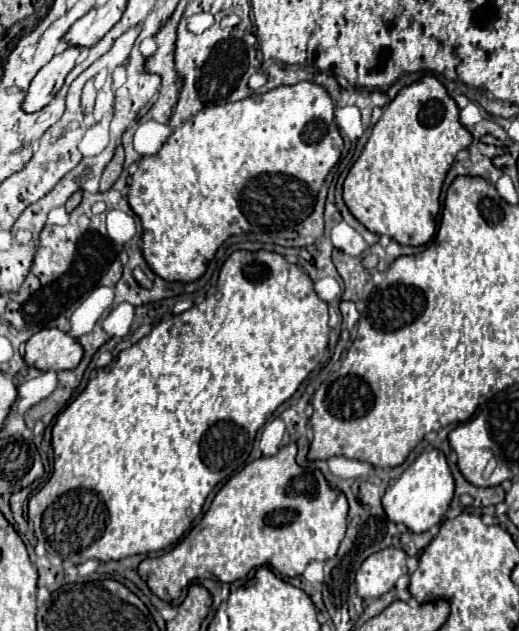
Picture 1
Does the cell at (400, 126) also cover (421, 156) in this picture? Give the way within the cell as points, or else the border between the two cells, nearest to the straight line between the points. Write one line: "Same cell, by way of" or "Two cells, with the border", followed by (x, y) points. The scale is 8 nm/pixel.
Same cell, by way of (405, 145)

